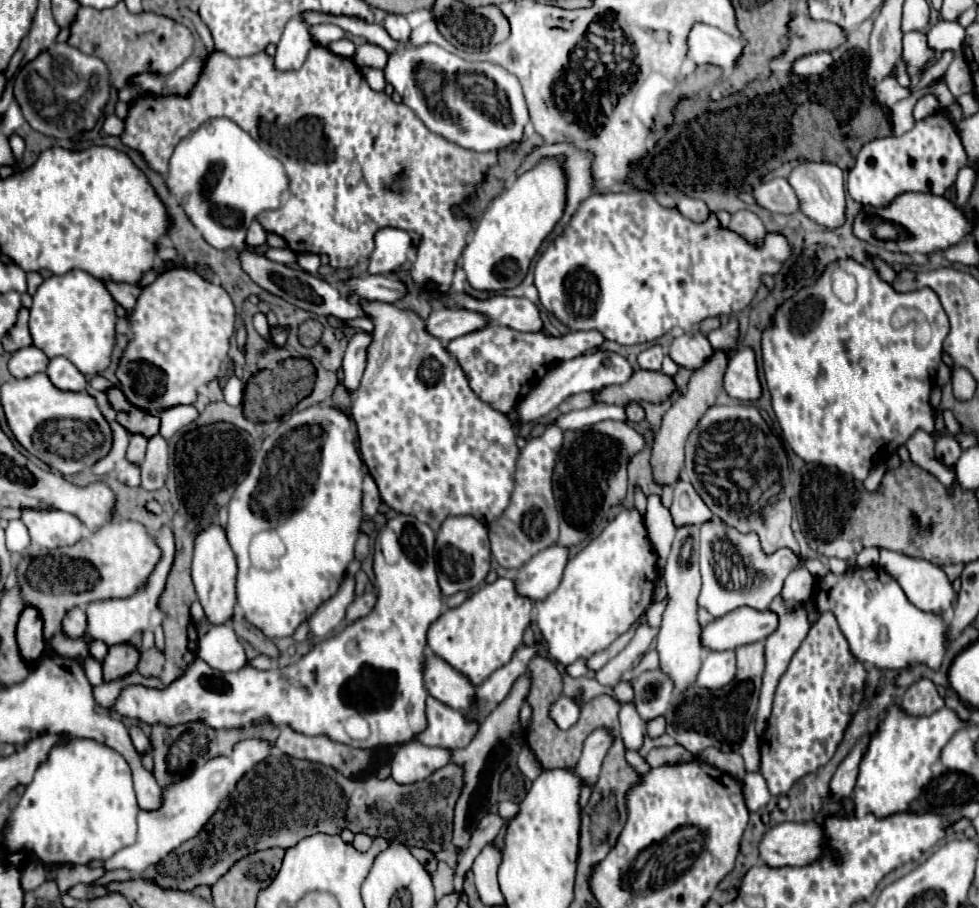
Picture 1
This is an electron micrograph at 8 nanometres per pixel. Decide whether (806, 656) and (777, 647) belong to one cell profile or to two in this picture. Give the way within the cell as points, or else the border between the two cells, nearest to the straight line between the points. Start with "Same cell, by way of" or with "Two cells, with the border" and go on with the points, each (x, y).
Two cells, with the border (767, 728), (778, 682), (787, 670), (793, 655), (795, 655), (803, 641), (807, 638), (810, 624)

